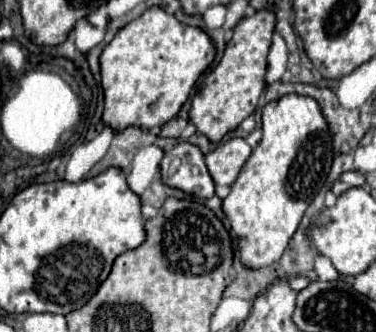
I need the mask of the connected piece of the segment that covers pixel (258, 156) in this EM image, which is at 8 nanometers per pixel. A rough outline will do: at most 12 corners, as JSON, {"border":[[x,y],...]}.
{"border":[[311,97],[265,105],[223,209],[247,269],[283,255],[323,187]]}

